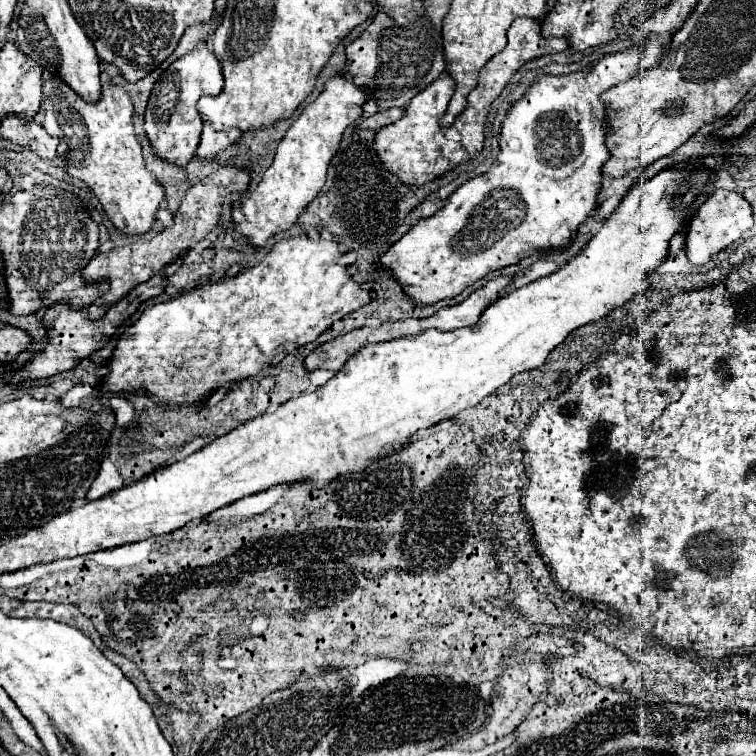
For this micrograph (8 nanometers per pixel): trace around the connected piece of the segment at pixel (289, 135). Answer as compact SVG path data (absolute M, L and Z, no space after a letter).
M346 74L332 76L326 82L324 92L304 108L302 116L286 132L272 166L264 172L256 190L242 196L232 196L236 240L246 240L254 248L262 248L270 236L284 232L296 224L302 210L322 190L328 164L340 146L342 132L362 116L362 104L368 100L366 94L368 92L364 88L358 88Z

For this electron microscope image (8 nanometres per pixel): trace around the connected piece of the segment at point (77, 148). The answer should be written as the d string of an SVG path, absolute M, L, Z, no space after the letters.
M44 74L42 84L44 98L44 130L58 138L58 154L66 154L66 172L72 178L82 180L100 200L108 220L118 232L126 236L140 236L152 230L156 212L164 200L164 188L156 184L154 176L144 168L142 148L132 126L132 100L114 84L106 84L102 98L96 104L88 104L74 90L70 90L56 76Z

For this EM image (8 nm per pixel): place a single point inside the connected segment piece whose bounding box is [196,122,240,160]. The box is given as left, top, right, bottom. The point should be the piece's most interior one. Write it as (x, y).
(212, 143)

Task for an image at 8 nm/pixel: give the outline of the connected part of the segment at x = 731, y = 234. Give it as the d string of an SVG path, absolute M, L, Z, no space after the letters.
M716 190L712 196L706 198L706 202L698 208L696 216L690 222L686 234L686 256L692 264L702 266L710 262L718 252L726 250L730 244L740 240L752 226L754 226L752 206L744 200L744 196L738 192Z

